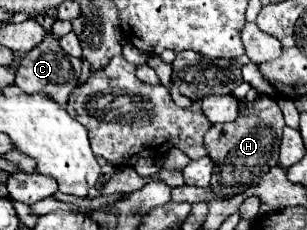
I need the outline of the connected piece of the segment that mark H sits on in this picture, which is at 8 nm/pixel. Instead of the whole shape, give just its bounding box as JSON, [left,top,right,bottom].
[204,88,284,198]

